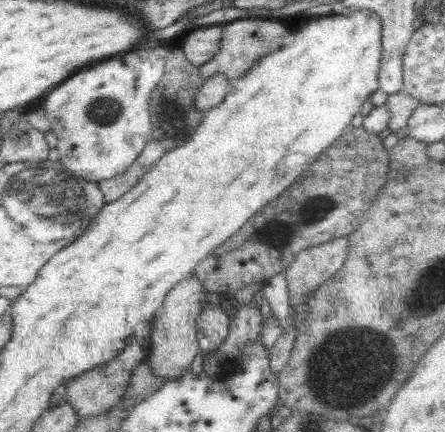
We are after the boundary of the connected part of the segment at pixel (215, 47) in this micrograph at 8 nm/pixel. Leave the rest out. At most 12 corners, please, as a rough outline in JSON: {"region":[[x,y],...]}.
{"region":[[220,24],[196,27],[182,51],[200,67],[218,54]]}

